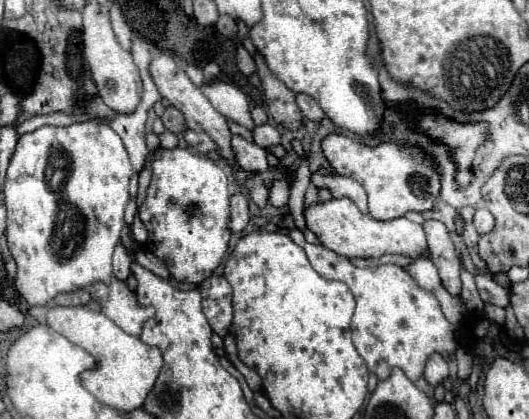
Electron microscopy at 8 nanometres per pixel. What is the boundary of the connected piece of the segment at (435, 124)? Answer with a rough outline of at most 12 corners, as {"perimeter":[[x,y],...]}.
{"perimeter":[[422,115],[420,129],[454,151],[458,183],[470,183],[486,123],[458,125],[440,115]]}

